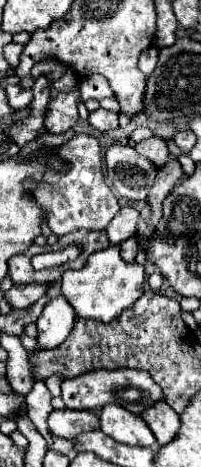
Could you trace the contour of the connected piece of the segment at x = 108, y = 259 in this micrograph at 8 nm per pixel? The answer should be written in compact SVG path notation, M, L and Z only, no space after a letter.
M116 244L90 254L84 268L66 270L62 274L62 296L76 310L78 318L94 318L100 322L110 322L120 316L124 308L130 308L144 294L144 288L144 266L138 262L124 262L120 258L120 246Z

